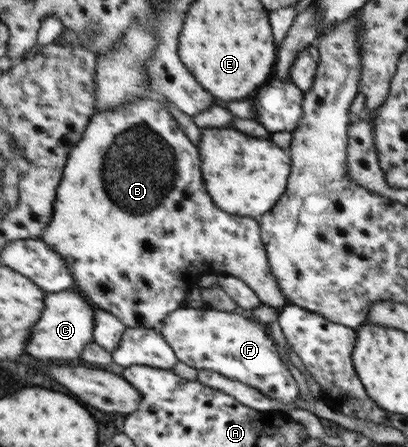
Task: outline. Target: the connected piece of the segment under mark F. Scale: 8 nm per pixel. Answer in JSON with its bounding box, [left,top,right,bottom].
[160,302,299,403]

